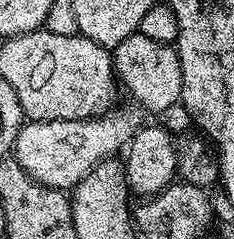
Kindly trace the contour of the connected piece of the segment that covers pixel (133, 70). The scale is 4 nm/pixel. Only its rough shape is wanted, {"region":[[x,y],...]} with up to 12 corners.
{"region":[[139,30],[112,52],[118,84],[148,112],[177,107],[180,53]]}

